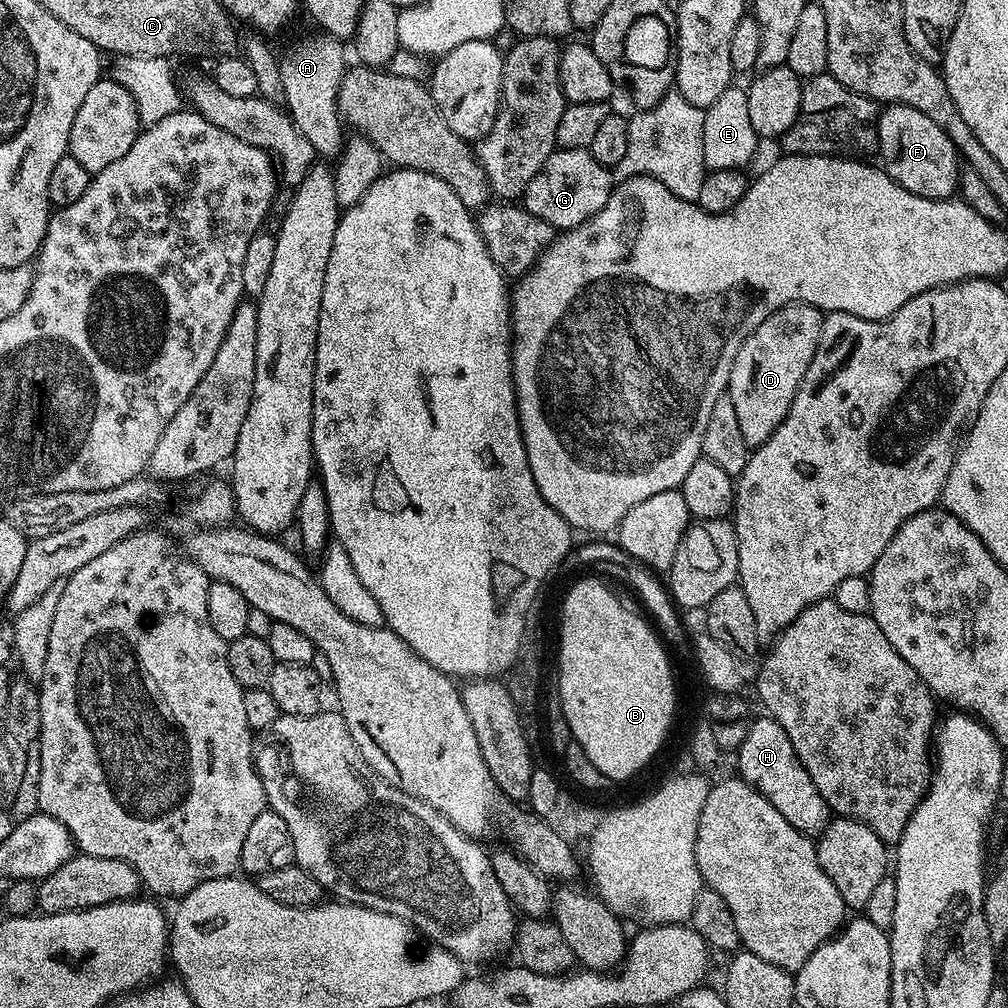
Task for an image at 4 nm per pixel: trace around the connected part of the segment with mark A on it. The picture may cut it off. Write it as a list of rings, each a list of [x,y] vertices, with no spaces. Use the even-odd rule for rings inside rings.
[[[317,32],[298,39],[279,59],[281,78],[283,84],[284,101],[287,113],[293,121],[297,131],[308,138],[315,151],[322,155],[330,150],[339,151],[346,139],[343,132],[343,119],[337,106],[337,98],[340,94],[341,78],[346,71],[344,64],[343,44],[337,37],[332,37],[325,32]]]

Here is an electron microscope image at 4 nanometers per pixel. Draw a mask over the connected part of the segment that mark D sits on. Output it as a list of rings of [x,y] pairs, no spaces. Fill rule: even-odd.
[[[788,304],[779,308],[762,326],[758,326],[742,342],[738,354],[734,358],[734,366],[730,370],[726,394],[730,402],[734,402],[734,410],[742,430],[742,438],[746,438],[749,449],[759,448],[778,430],[780,423],[790,410],[790,402],[794,402],[794,394],[798,394],[798,386],[802,386],[802,378],[806,378],[806,370],[814,358],[814,350],[820,341],[825,313],[809,304]]]

